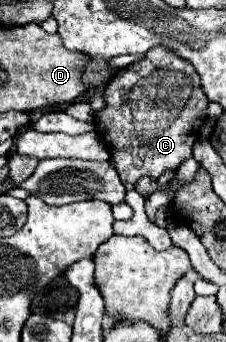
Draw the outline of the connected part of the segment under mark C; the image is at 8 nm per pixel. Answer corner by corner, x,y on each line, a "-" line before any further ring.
154,47
140,61
120,69
112,77
112,83
104,89
104,111
96,113
94,125
116,161
120,179
134,185
144,175
158,177
166,169
178,169
184,159
192,157
192,145
198,139
198,129
206,121
206,107
208,97
200,87
200,77
192,63
172,55
172,51
164,47

